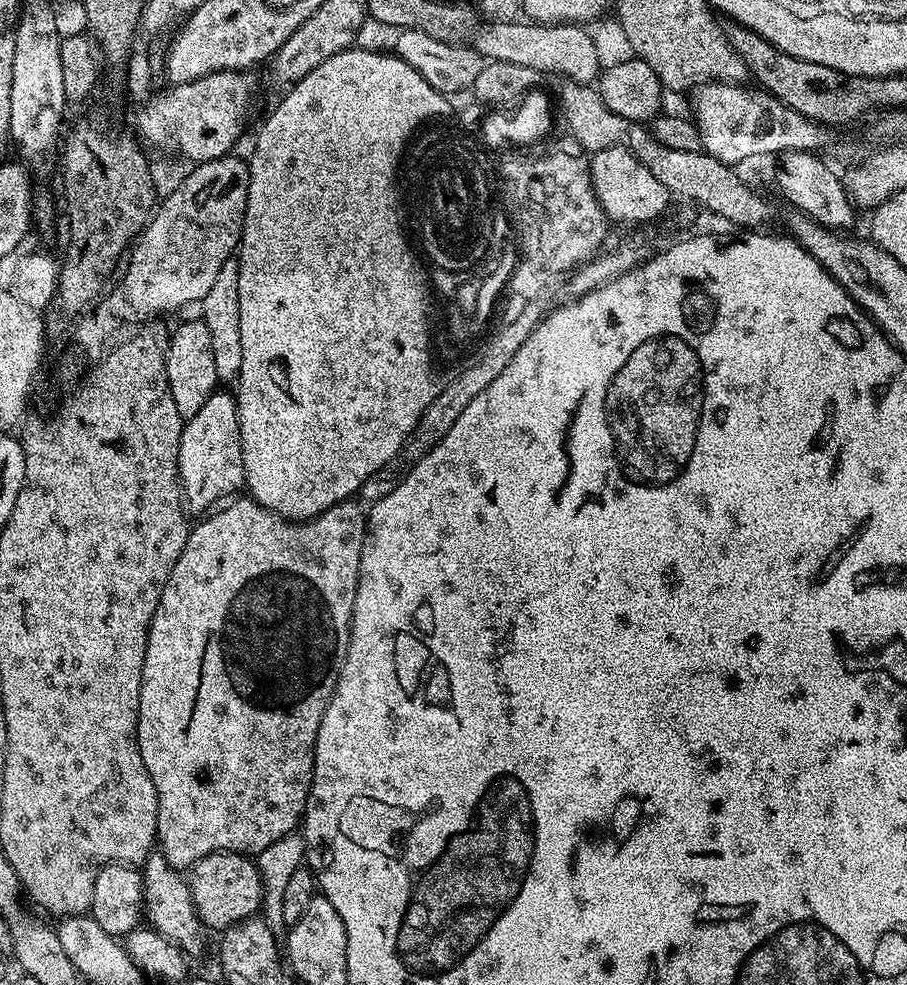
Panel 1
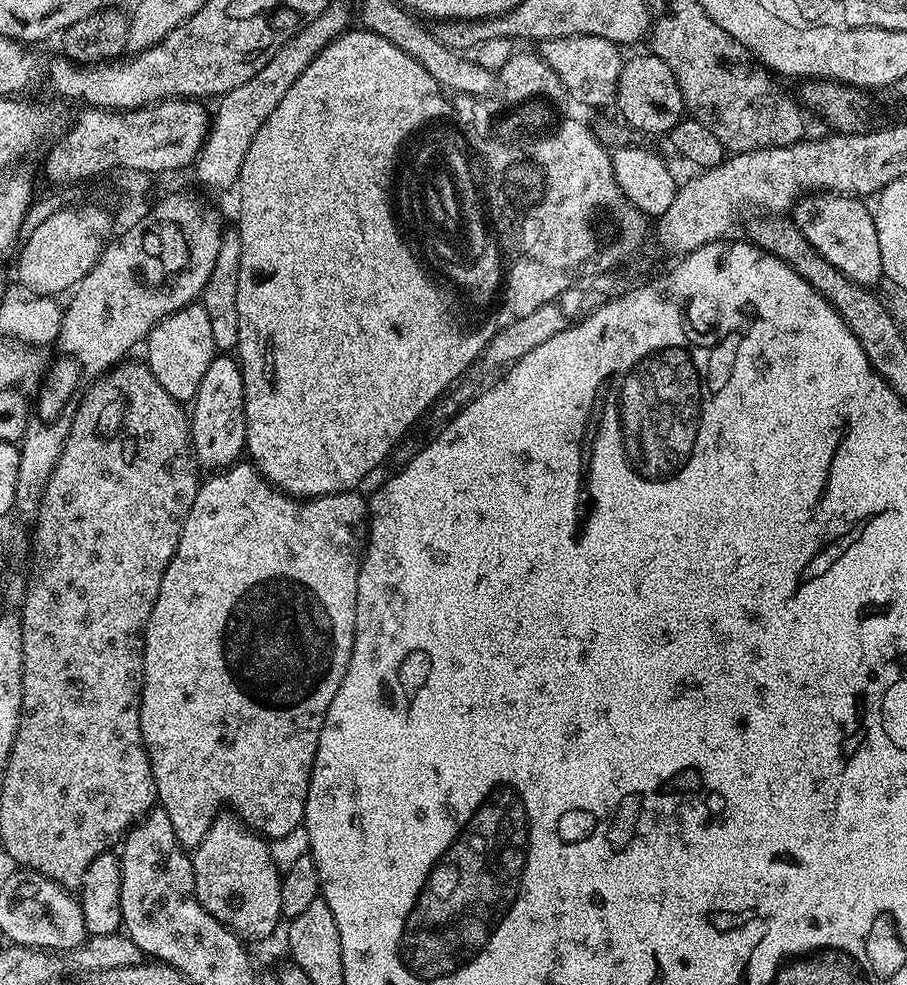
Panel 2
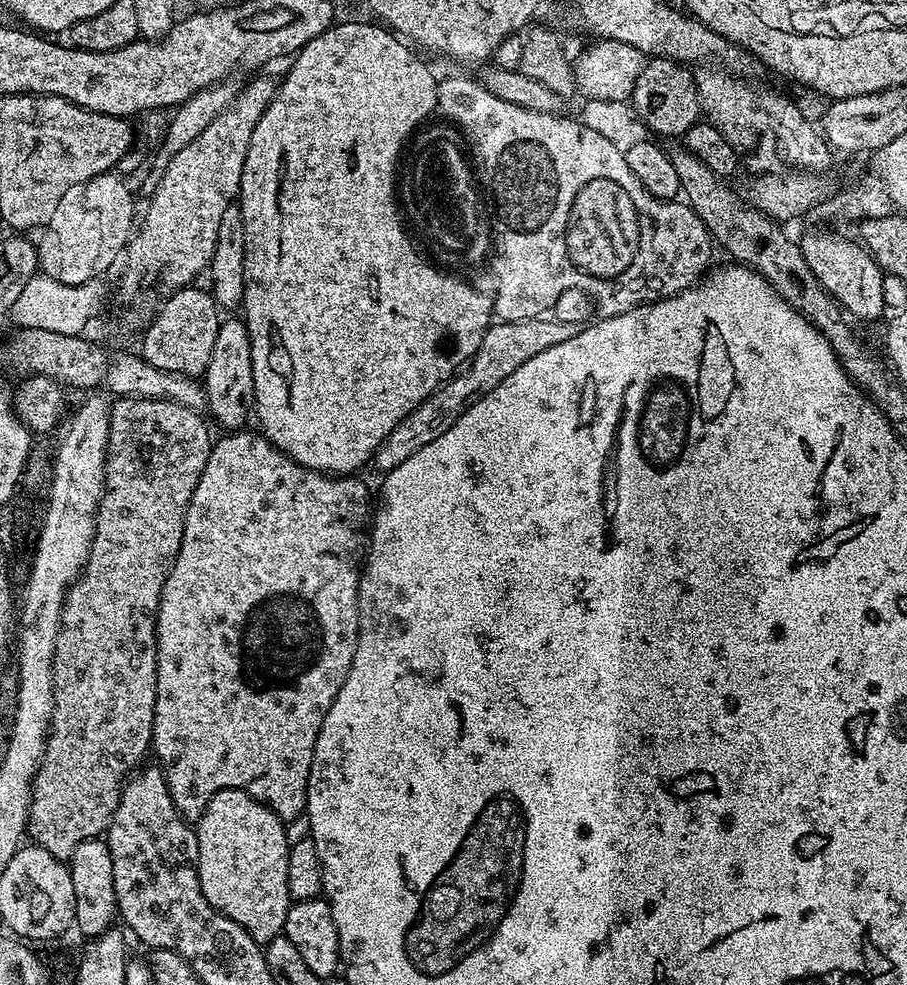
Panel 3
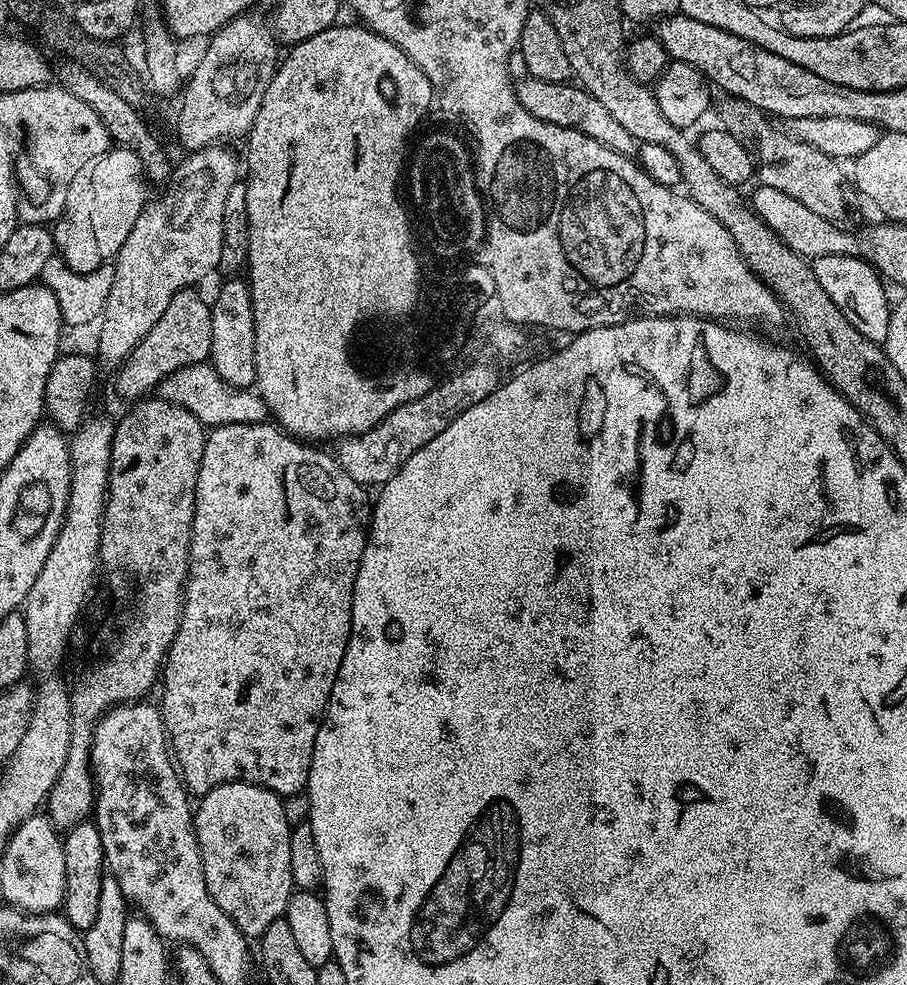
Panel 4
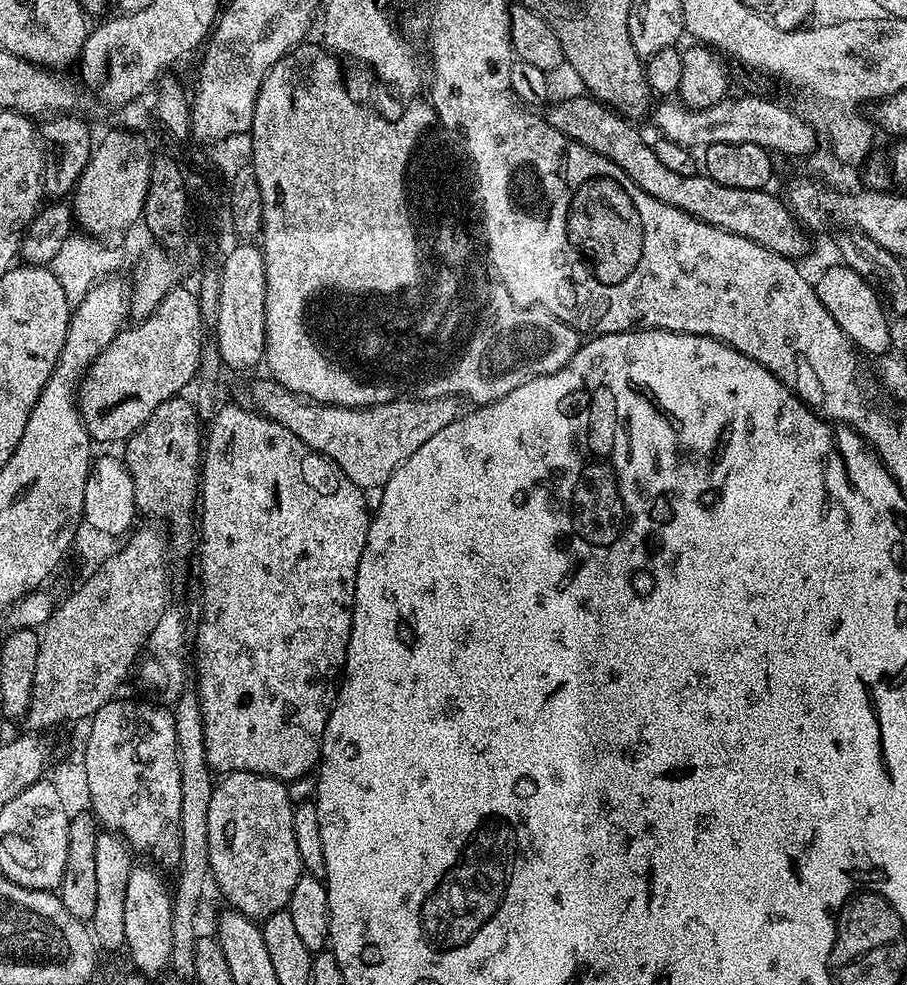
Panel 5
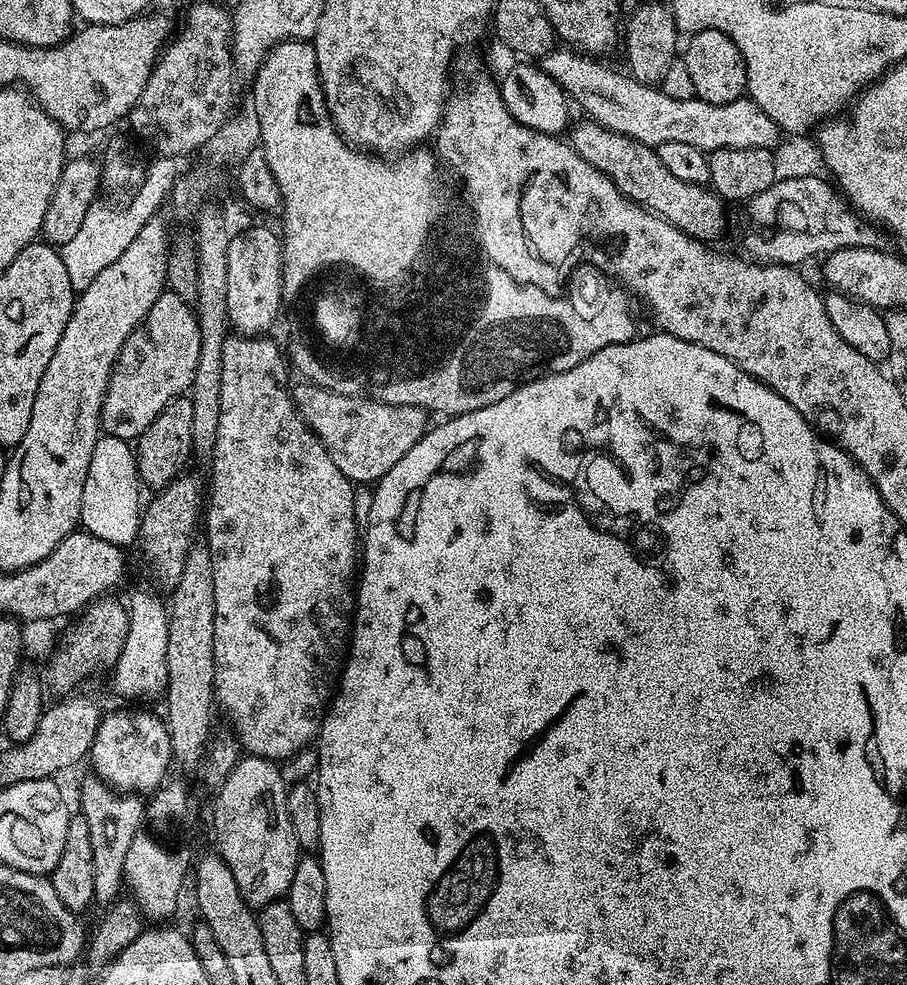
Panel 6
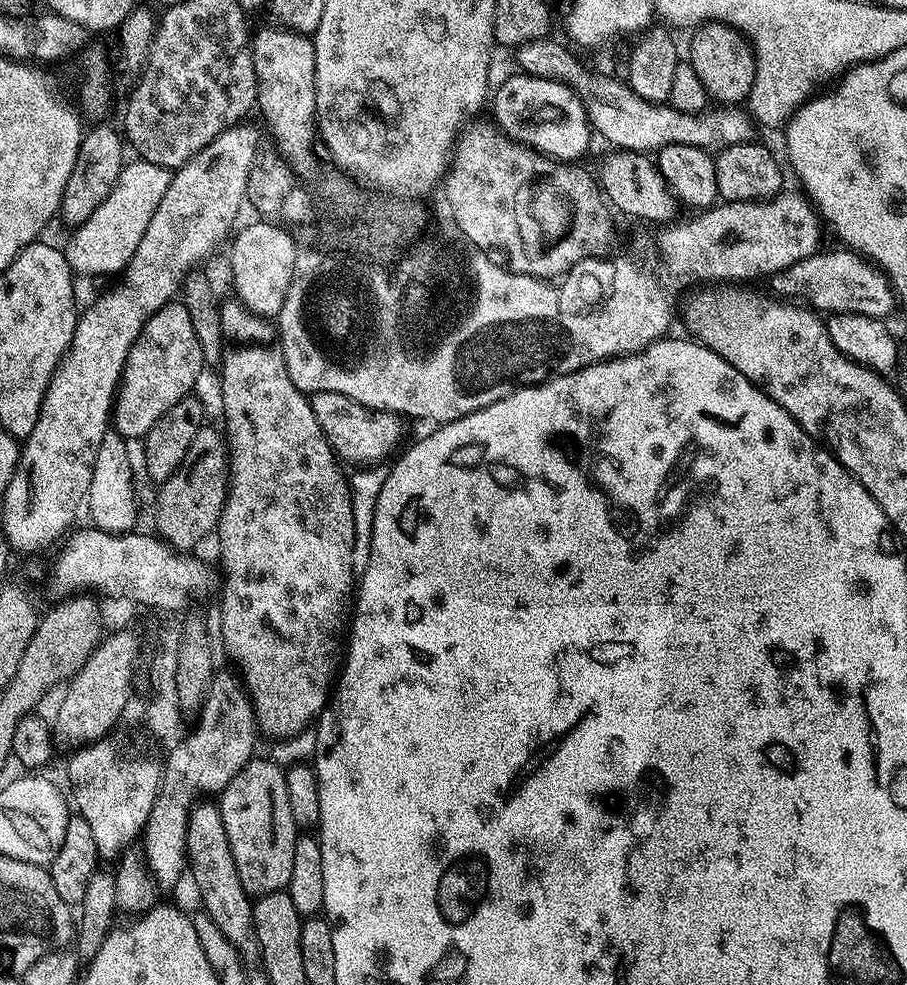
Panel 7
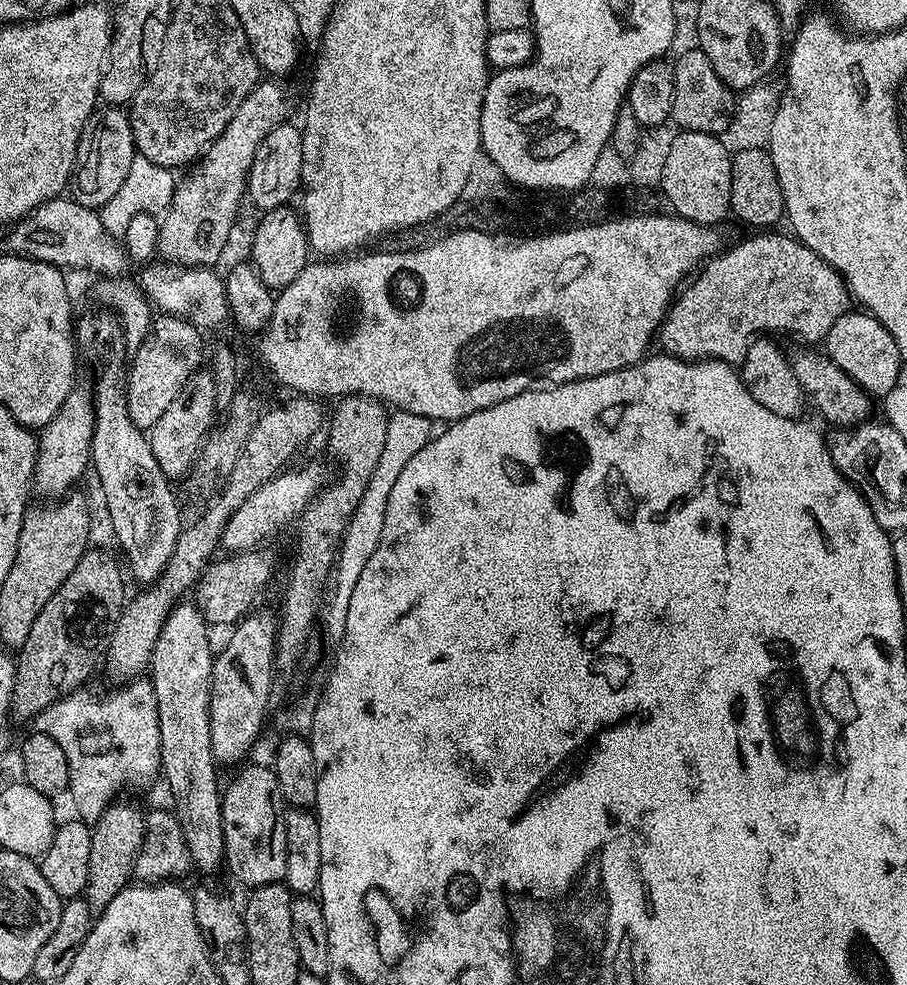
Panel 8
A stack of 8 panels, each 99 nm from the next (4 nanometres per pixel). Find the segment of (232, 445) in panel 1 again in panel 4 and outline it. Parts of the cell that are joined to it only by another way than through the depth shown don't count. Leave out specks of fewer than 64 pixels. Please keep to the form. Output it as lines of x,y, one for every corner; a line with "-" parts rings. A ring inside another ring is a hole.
228,278
228,281
217,290
216,297
211,297
210,307
212,310
212,317
210,318
210,330
212,331
210,362
214,366
214,370
218,370
218,374
236,388
252,388
256,382
256,343
254,342
254,306
252,305
252,295
248,289
247,279

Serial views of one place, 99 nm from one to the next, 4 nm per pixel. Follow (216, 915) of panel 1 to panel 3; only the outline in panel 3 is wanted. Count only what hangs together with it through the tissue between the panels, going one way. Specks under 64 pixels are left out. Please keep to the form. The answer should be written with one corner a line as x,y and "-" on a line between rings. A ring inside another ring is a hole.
240,788
218,790
218,794
210,798
206,810
194,824
198,838
196,869
206,902
242,926
242,930
246,930
246,934
250,934
250,938
254,938
254,942
261,946
269,944
274,937
283,933
288,908
294,903
286,886
286,858
290,845
285,825
278,814
274,814
262,802
258,802
255,796

